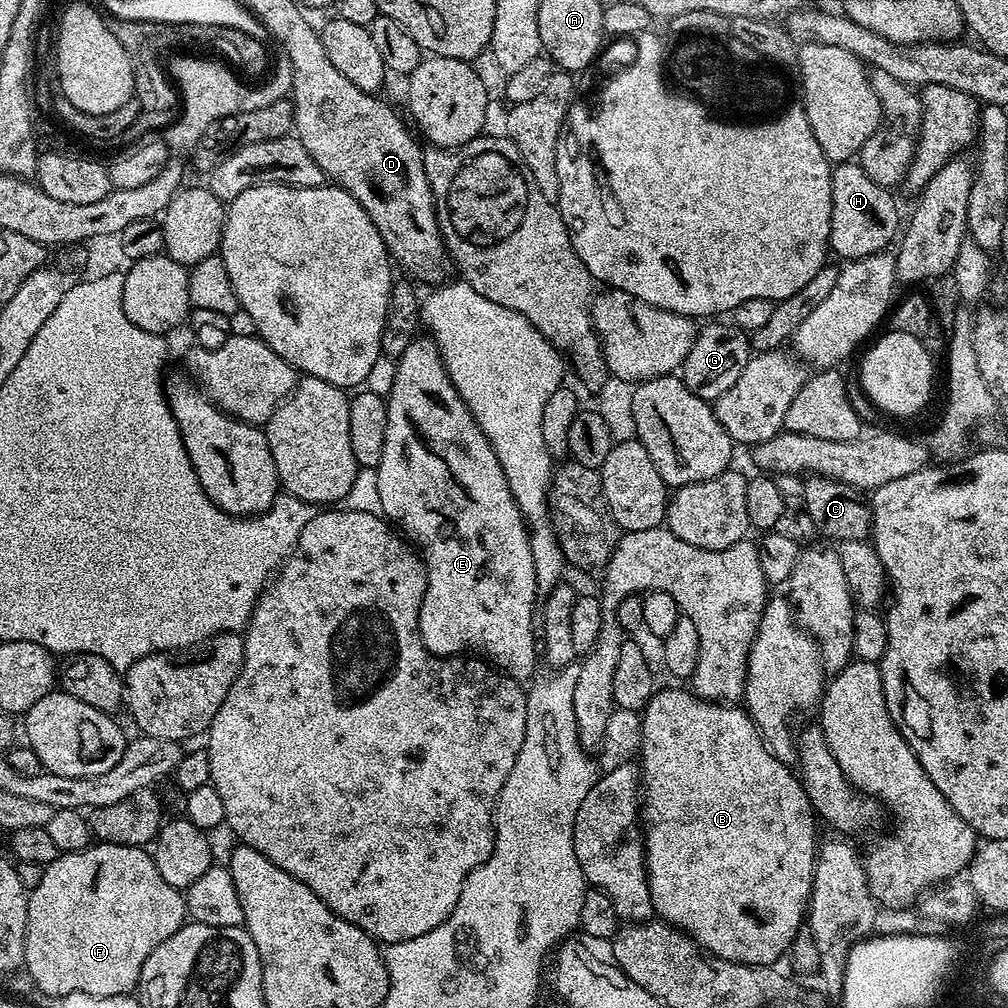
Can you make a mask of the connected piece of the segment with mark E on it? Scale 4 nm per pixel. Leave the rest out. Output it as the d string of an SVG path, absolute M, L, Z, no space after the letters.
M431 338L412 340L410 346L406 346L406 350L395 361L395 364L396 373L392 376L392 389L386 392L388 402L386 446L382 446L382 462L374 470L374 476L376 476L376 496L380 499L381 509L379 508L379 511L415 545L423 559L424 568L428 572L428 585L426 586L426 594L420 603L420 617L418 618L418 630L422 642L426 646L426 650L435 656L458 656L467 653L466 650L469 648L472 651L469 653L491 662L505 676L513 676L514 679L521 682L531 681L533 679L533 677L531 678L532 671L536 668L536 660L538 664L538 642L534 638L534 630L532 629L532 621L538 612L538 589L524 515L520 513L510 494L510 486L506 482L506 476L502 474L502 466L488 439L484 437L478 422L464 405L464 399L458 394L454 382L450 382L444 359L440 356L436 341Z

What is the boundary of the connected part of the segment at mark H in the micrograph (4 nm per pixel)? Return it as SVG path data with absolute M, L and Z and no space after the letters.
M840 162L832 168L832 217L830 218L830 238L828 239L831 251L844 256L845 261L860 260L875 252L883 252L889 247L888 243L895 241L898 229L902 224L902 216L896 213L896 200L889 189L878 186L866 170L862 170L859 163Z

